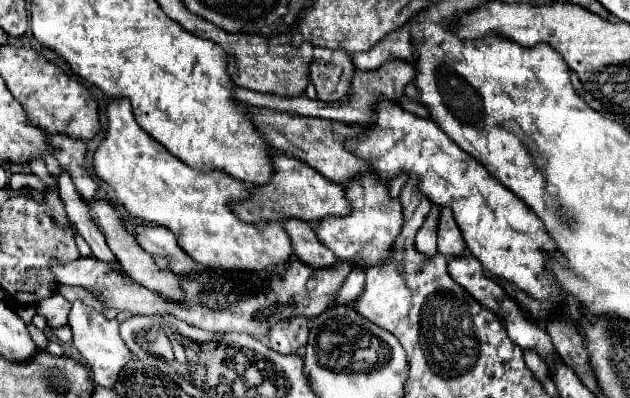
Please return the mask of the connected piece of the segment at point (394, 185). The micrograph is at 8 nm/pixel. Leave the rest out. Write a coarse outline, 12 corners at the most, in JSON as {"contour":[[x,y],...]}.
{"contour":[[403,172],[388,183],[391,198],[400,197],[408,176]]}

